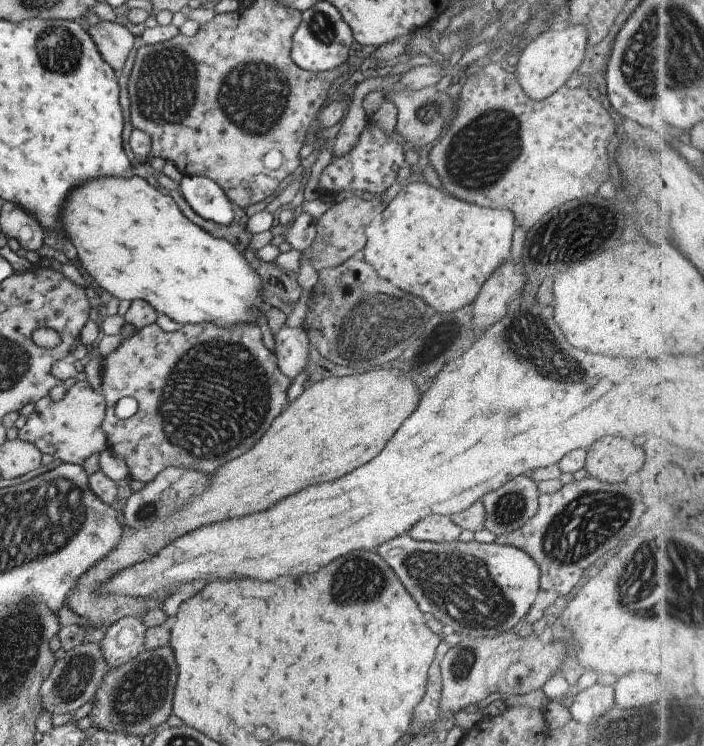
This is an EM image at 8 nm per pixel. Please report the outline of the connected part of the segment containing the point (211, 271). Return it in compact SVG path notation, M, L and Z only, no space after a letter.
M141 177L99 178L85 182L85 186L77 186L65 200L65 210L59 220L77 252L82 273L87 273L111 296L144 300L157 314L165 314L173 322L189 327L205 323L222 327L257 325L256 308L262 306L259 296L261 290L265 290L256 271L248 266L249 254L243 254L225 239L215 238L189 222L171 196L159 192Z

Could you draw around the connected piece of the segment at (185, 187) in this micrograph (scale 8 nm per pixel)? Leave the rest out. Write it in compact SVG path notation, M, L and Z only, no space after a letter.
M182 175L178 185L181 198L203 220L222 225L233 220L228 198L211 179Z

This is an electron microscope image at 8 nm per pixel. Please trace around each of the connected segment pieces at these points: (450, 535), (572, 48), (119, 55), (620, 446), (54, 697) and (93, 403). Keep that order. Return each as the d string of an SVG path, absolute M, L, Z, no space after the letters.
M430 514L417 520L409 530L410 536L417 542L431 542L431 544L447 544L459 536L460 528L445 515Z
M560 24L557 27L547 29L535 40L527 43L516 58L511 60L515 65L514 75L521 90L534 101L542 101L558 88L564 86L569 74L580 65L587 49L587 35L582 26L569 27Z
M97 21L89 25L86 33L92 38L93 44L101 58L114 71L121 70L127 52L133 46L133 35L122 25L113 21Z
M605 436L589 446L584 469L587 476L613 484L623 482L633 472L637 475L643 463L644 454L635 450L631 442Z
M95 643L75 645L63 658L55 660L48 677L40 684L38 691L42 708L52 716L73 713L79 706L91 701L107 669L109 667L105 664L101 651Z
M80 377L72 382L62 400L52 402L48 396L37 400L33 411L26 416L26 422L17 431L17 437L35 445L41 454L51 454L56 463L80 465L91 454L108 448L100 427L105 409L104 396L97 394L85 378Z

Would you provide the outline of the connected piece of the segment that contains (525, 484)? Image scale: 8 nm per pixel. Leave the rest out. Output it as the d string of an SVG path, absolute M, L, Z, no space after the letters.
M515 476L479 498L484 506L484 528L499 537L521 528L535 514L537 487L527 476Z

